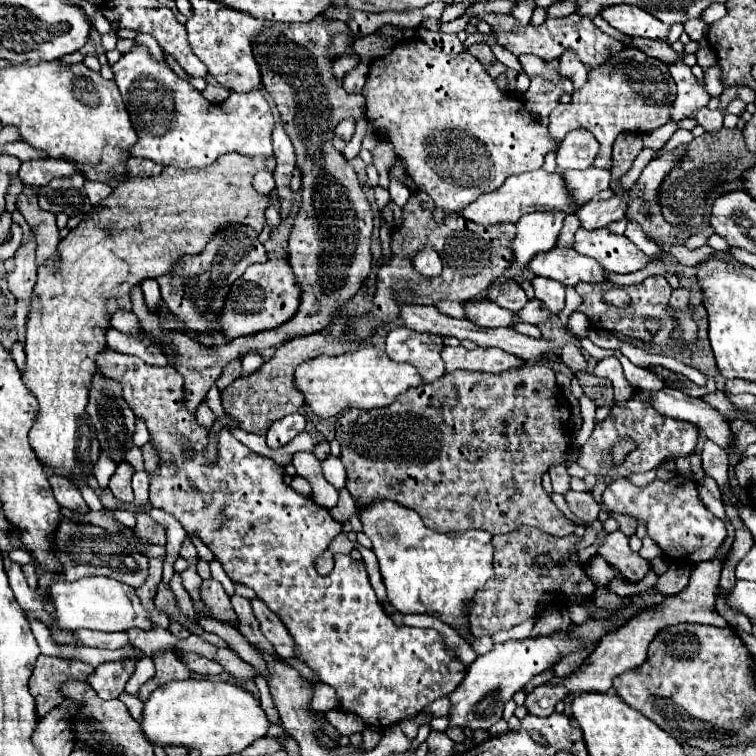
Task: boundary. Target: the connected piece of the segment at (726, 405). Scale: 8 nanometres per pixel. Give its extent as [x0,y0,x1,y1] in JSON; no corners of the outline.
[703,392,737,420]

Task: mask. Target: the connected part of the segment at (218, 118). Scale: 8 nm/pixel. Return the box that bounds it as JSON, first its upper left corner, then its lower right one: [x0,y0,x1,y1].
[111,44,275,170]

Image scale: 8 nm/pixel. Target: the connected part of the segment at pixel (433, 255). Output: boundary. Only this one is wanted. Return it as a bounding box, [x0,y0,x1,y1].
[413,248,443,276]

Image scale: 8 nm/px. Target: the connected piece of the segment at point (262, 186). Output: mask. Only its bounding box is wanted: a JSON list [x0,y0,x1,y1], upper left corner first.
[255,172,275,194]

